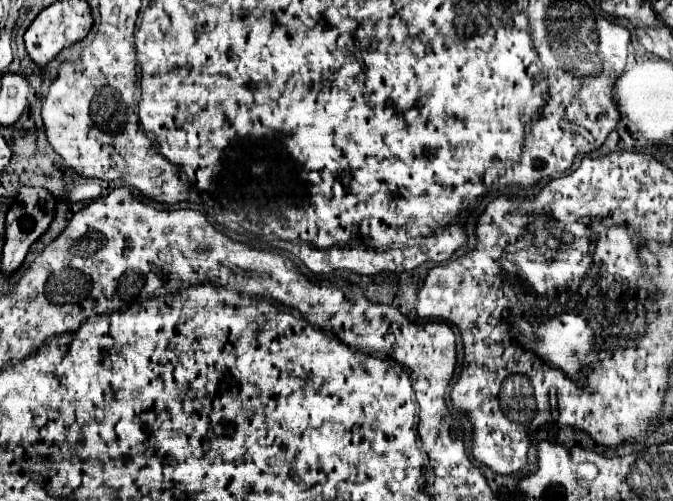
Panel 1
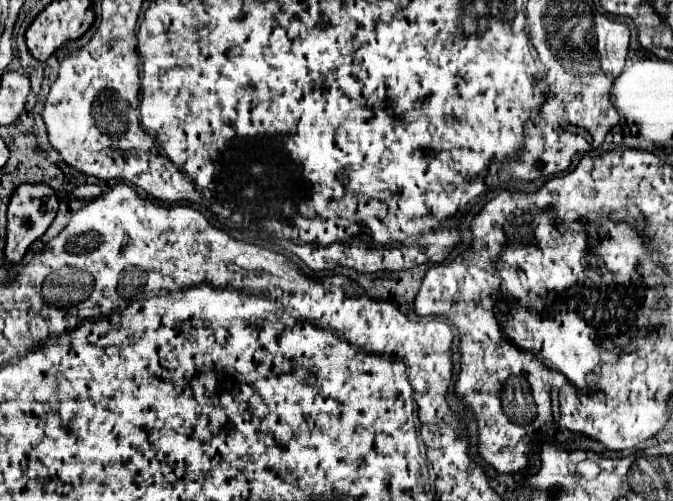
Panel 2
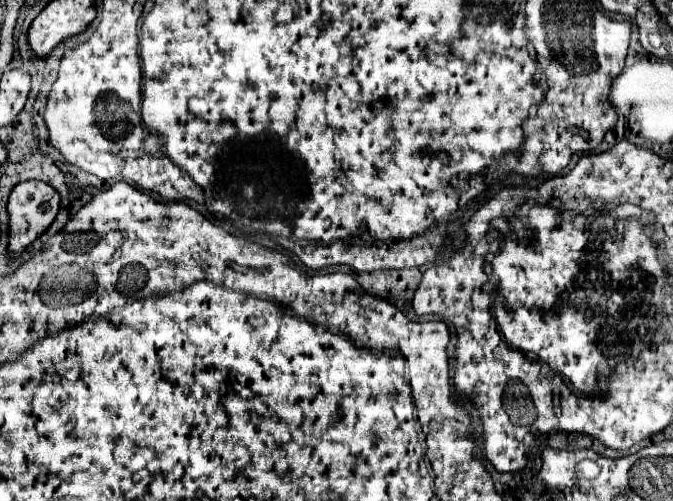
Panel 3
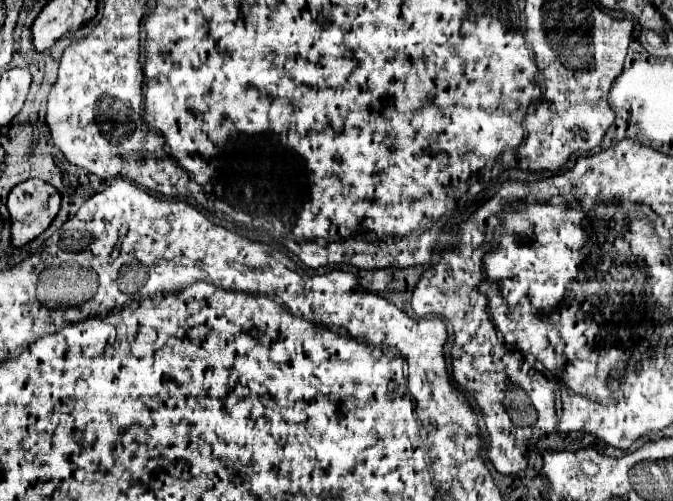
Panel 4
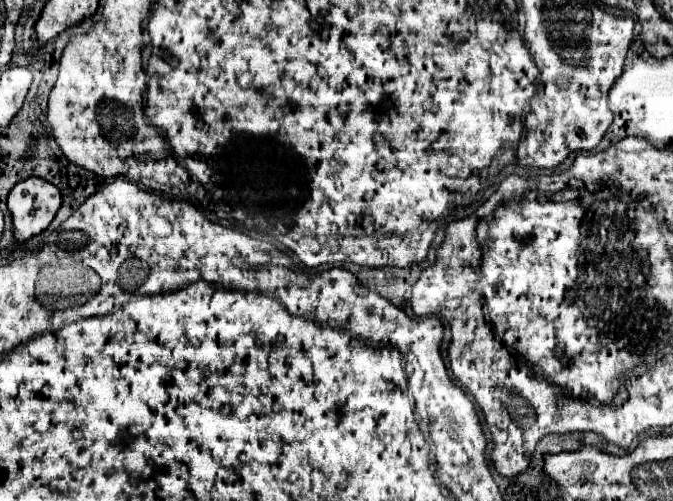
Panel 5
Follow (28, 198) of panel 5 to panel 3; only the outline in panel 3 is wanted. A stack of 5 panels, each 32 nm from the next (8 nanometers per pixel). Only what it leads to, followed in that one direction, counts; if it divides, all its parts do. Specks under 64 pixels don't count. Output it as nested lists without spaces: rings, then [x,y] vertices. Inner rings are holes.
[[[28,180],[18,184],[8,200],[8,252],[10,256],[18,256],[34,242],[40,234],[48,230],[48,226],[54,222],[60,208],[60,196],[58,192],[40,180]]]

